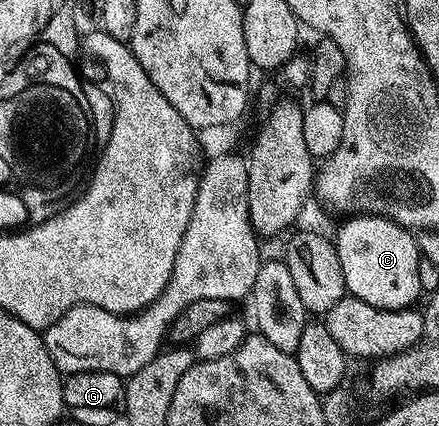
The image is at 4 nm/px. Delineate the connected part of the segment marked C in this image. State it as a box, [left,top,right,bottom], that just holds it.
[333,215,421,309]

